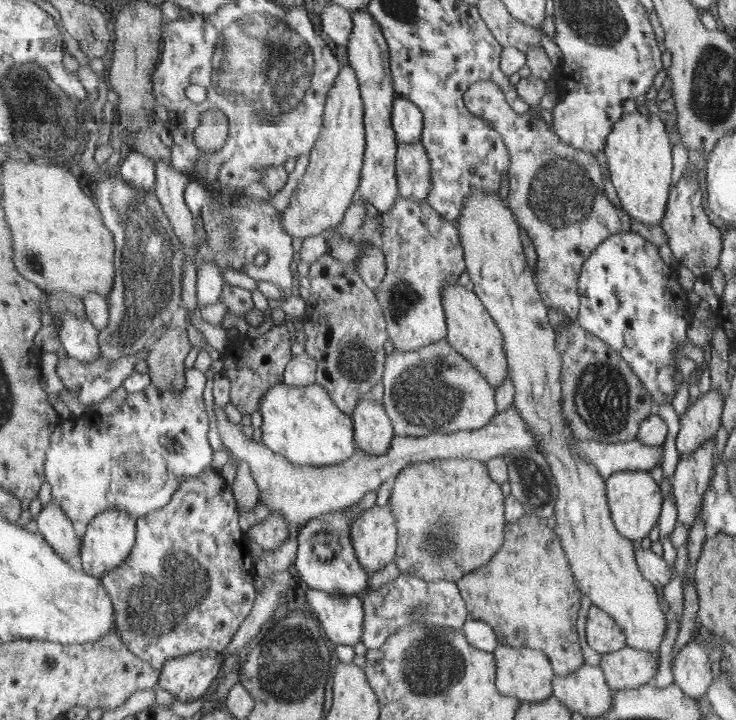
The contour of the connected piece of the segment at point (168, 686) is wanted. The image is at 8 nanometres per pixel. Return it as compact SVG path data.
M207 649L178 656L165 664L158 686L181 702L201 699L219 676L223 661L222 653Z

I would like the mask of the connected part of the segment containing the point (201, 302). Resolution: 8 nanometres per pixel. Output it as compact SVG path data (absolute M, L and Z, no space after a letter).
M207 262L198 270L197 311L200 311L207 304L219 302L222 298L226 284L222 273L220 267L213 262Z

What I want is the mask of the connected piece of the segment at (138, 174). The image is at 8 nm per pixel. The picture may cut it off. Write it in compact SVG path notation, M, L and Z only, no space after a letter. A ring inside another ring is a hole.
M131 149L120 166L120 174L133 188L156 194L156 162L149 155Z

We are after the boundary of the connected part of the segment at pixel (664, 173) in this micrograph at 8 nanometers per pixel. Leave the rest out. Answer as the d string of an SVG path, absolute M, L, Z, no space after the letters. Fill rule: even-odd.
M637 111L625 113L609 133L605 155L610 180L627 214L642 224L659 224L671 182L671 152L663 124Z

